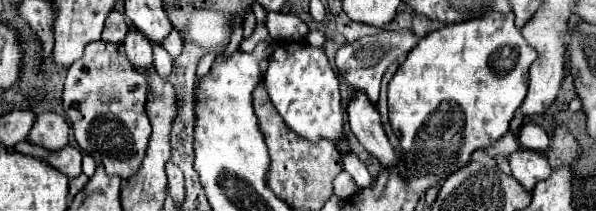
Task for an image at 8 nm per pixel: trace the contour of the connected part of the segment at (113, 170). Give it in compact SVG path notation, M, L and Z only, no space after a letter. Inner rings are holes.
M98 40L86 46L82 60L68 68L64 84L64 110L72 122L78 146L102 162L106 174L130 178L140 170L152 124L146 114L150 74L134 68L126 58L124 44Z

